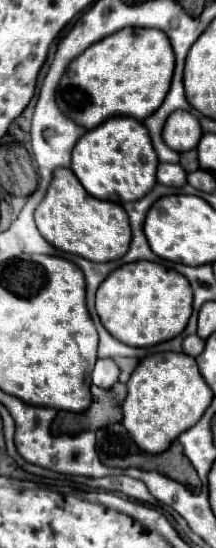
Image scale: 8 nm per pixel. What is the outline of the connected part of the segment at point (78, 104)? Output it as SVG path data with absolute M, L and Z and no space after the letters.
M123 28L77 56L63 72L55 102L59 110L75 124L91 130L113 116L131 116L145 120L165 100L175 66L175 54L169 38L157 28Z

